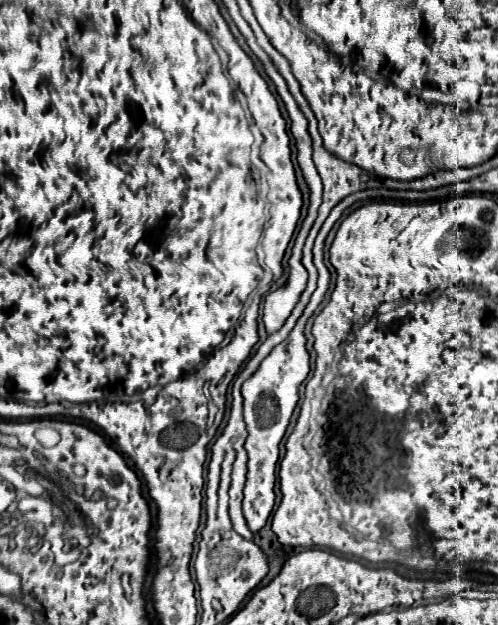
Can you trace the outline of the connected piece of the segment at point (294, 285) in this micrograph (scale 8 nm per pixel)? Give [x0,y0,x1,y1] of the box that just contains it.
[262,233,308,333]

